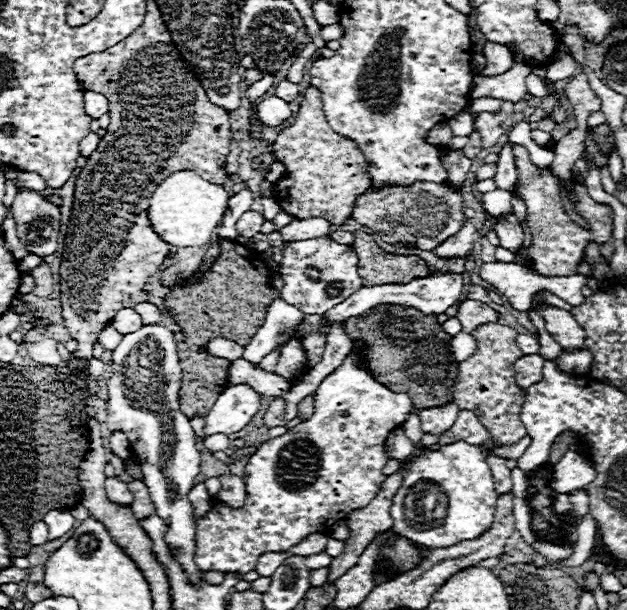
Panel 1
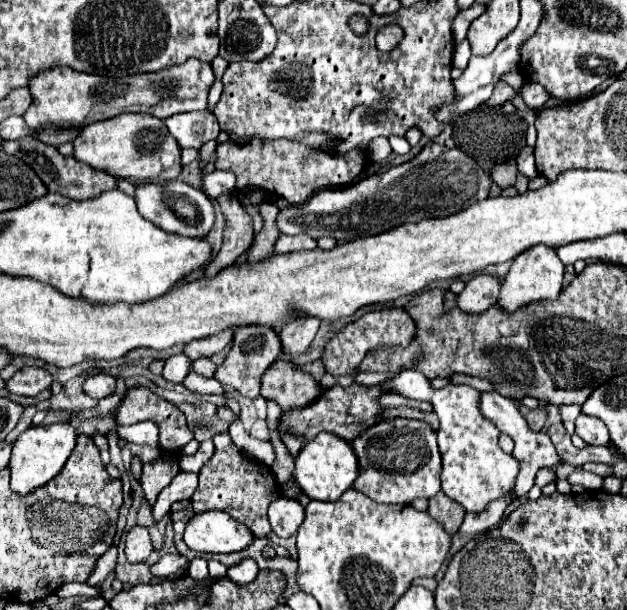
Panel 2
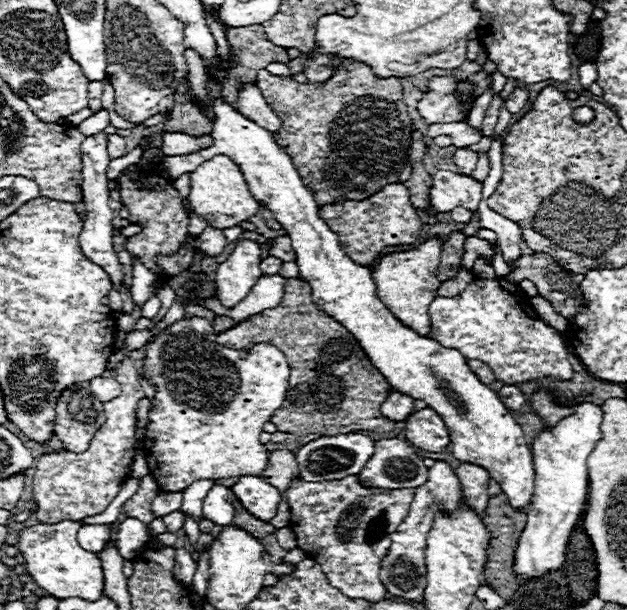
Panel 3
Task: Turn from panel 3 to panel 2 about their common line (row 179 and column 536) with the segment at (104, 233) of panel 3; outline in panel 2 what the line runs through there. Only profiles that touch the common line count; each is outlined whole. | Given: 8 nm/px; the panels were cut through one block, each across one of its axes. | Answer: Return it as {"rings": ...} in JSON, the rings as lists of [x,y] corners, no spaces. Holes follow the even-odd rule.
{"rings":[[[526,82],[520,94],[522,94],[528,108],[542,108],[546,104],[546,100],[550,98],[548,92],[544,90],[544,86],[540,86],[536,82]]]}

